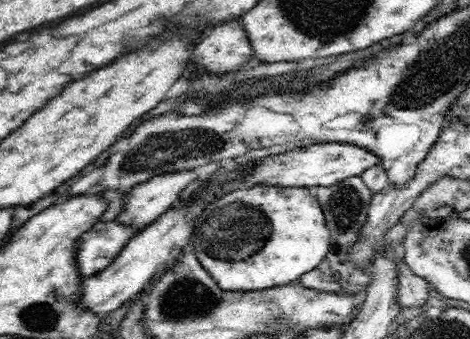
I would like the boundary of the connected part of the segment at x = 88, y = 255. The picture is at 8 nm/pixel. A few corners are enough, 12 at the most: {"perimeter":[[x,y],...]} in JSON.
{"perimeter":[[119,220],[83,233],[77,265],[83,277],[103,271],[135,235]]}

